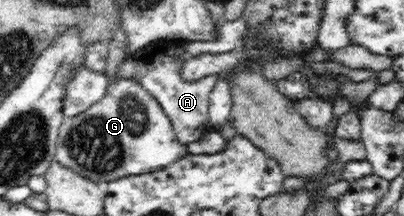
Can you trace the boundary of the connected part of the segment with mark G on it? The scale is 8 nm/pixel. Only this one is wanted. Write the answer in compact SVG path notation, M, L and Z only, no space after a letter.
M127 78L114 79L110 80L106 94L96 104L80 115L65 118L59 128L55 161L104 186L124 176L163 169L184 158L188 154L187 145L182 144L177 137L163 108L143 89L142 84Z

